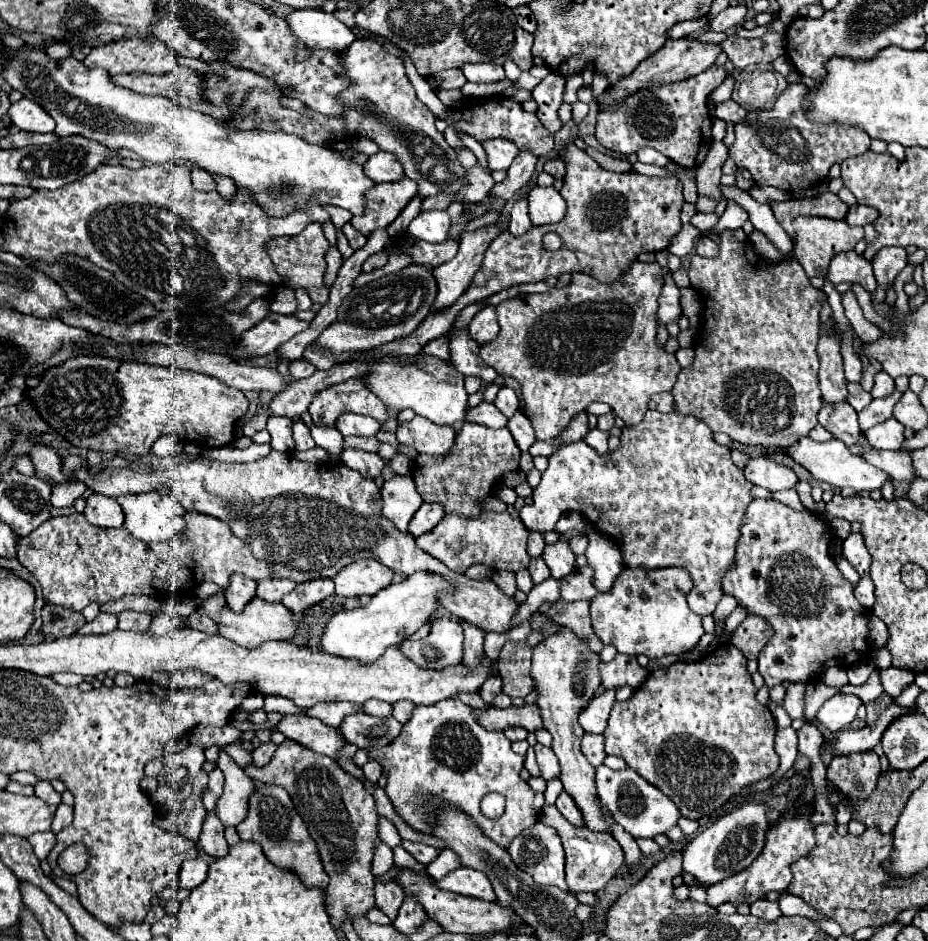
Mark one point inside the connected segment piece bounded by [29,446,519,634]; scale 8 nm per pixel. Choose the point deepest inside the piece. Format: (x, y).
(307, 520)

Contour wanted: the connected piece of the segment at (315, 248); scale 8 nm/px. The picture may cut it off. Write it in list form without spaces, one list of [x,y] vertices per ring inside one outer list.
[[[313,222],[309,226],[305,226],[305,230],[293,238],[275,238],[271,242],[271,246],[267,246],[265,250],[269,250],[269,258],[275,264],[277,274],[281,276],[281,286],[289,286],[293,290],[297,288],[305,288],[311,302],[315,304],[325,304],[329,298],[329,288],[323,284],[323,274],[325,274],[325,252],[329,248],[327,238],[323,236],[323,226]]]

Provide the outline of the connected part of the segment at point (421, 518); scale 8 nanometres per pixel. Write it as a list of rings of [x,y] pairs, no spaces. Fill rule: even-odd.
[[[423,504],[415,512],[415,518],[409,522],[409,532],[417,538],[417,536],[433,530],[433,526],[437,526],[443,516],[445,516],[445,512],[443,512],[441,506],[437,506],[437,504]]]

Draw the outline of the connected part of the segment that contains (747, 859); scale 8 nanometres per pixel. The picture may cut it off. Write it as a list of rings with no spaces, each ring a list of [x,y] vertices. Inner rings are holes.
[[[745,802],[743,806],[717,818],[709,828],[705,828],[685,846],[683,870],[693,874],[703,884],[717,884],[751,866],[751,862],[761,854],[765,846],[767,830],[767,806],[763,802]]]

